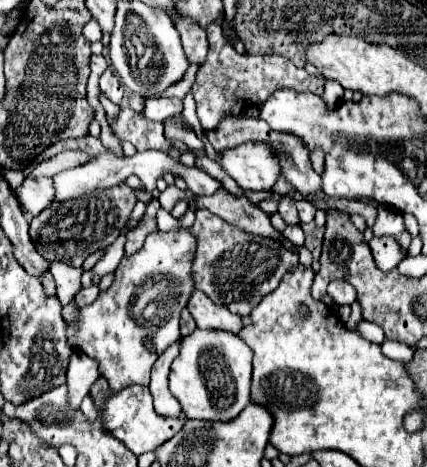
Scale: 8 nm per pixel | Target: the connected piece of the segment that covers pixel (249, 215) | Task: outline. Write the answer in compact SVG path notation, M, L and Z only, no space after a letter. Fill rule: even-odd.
M225 188L217 190L211 196L197 196L197 208L207 208L209 212L221 216L225 222L239 226L251 234L273 238L279 242L285 240L285 236L271 226L269 216L259 208L259 204L253 204L245 196L237 198Z

